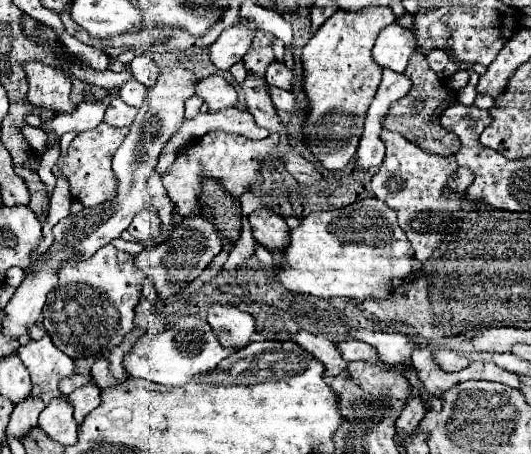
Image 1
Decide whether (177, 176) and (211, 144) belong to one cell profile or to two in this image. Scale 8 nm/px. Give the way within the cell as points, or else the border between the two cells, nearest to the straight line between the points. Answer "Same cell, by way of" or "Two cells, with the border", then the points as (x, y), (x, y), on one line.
Same cell, by way of (192, 160)

